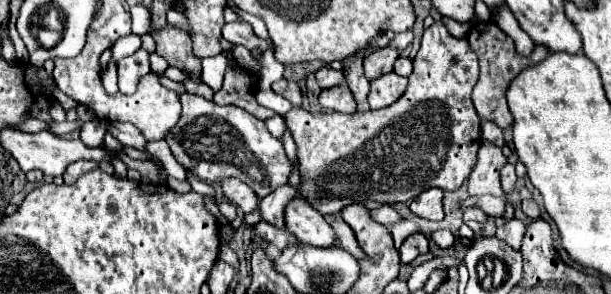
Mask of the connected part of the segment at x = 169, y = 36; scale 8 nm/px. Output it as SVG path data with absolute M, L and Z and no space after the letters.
M164 27L158 31L148 31L156 41L156 53L168 61L170 67L182 69L190 75L190 81L202 83L200 79L200 59L192 55L192 39L188 33L176 27Z

